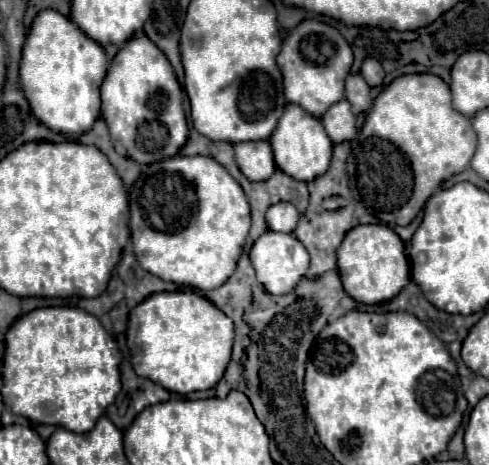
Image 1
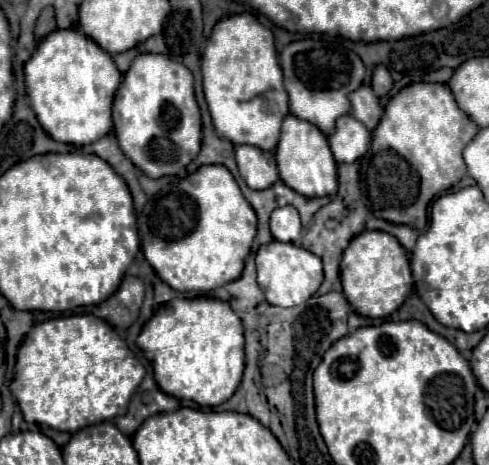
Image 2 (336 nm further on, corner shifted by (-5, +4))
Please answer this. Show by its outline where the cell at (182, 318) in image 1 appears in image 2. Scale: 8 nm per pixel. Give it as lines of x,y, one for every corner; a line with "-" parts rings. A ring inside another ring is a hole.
174,298
144,324
138,348
152,354
154,378
162,392
196,402
218,406
232,398
244,372
242,322
228,302
212,298

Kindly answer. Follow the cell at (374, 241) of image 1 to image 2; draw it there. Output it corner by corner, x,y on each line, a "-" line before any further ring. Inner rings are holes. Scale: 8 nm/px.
364,230
348,244
340,262
340,276
344,296
354,312
372,320
390,316
402,306
412,290
412,274
406,250
392,234
380,230

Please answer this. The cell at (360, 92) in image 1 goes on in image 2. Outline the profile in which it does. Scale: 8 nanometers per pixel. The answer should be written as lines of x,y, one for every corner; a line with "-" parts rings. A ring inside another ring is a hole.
360,86
354,94
350,94
352,116
358,118
368,130
374,130
382,116
382,106
378,96
370,90
370,86

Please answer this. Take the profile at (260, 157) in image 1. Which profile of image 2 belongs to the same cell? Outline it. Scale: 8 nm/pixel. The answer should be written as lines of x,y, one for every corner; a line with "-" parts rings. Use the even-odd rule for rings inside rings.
238,146
236,164
244,182
252,190
264,190
266,186
272,186
274,182
280,180
274,154
258,150
256,146

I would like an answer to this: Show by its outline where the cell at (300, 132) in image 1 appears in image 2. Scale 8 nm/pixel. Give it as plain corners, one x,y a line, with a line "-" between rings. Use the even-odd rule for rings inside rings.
288,114
282,122
282,136
276,146
276,162
282,182
306,198
334,196
338,190
336,162
334,156
330,154
328,138
314,124
302,122
292,114

